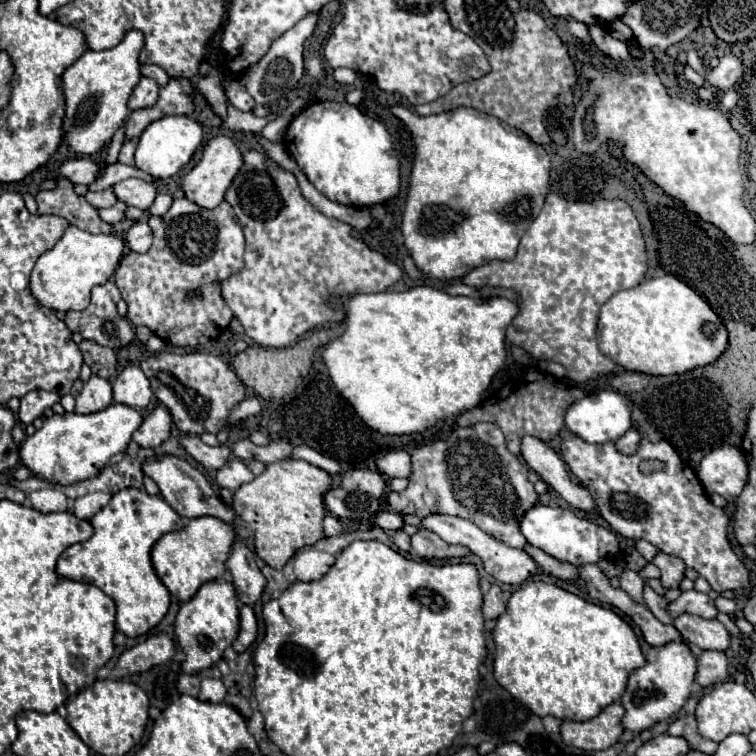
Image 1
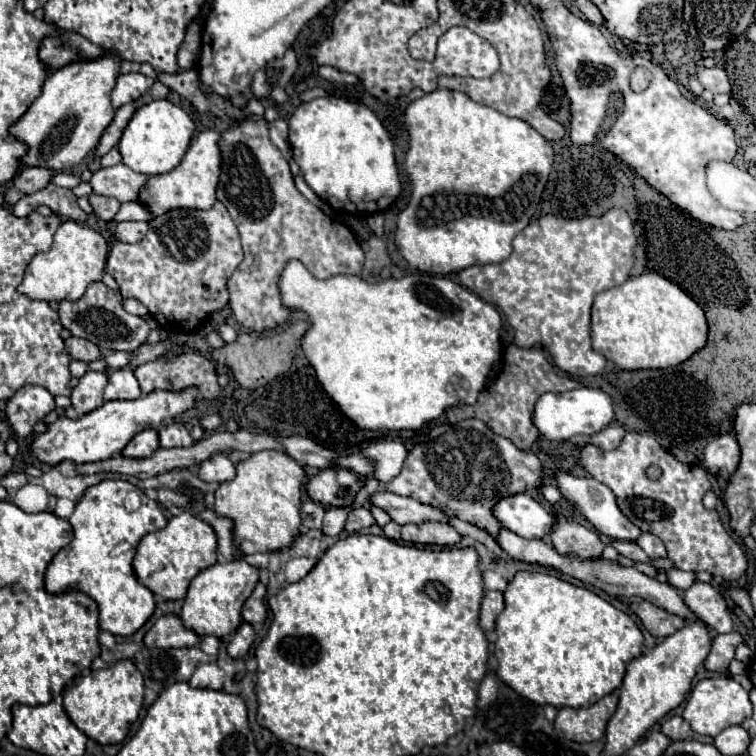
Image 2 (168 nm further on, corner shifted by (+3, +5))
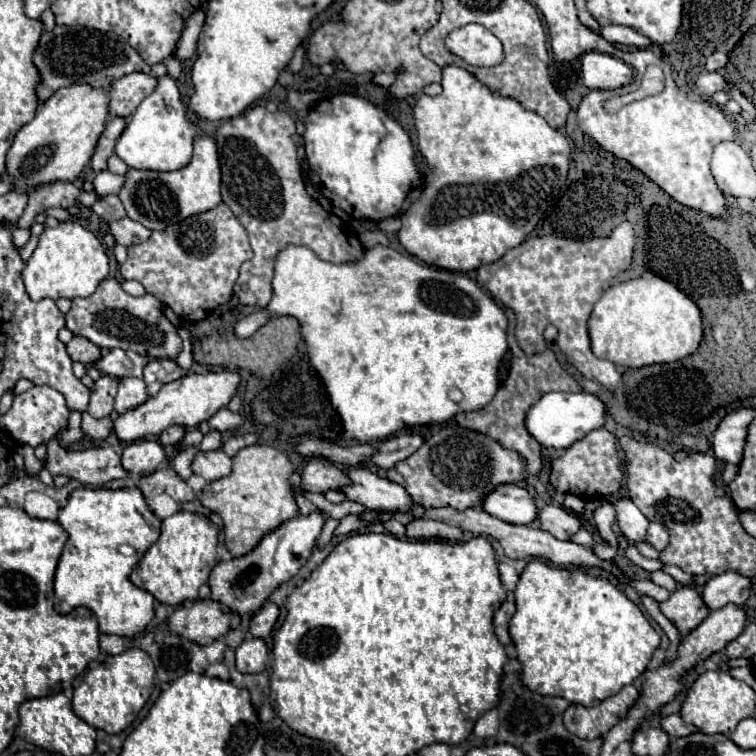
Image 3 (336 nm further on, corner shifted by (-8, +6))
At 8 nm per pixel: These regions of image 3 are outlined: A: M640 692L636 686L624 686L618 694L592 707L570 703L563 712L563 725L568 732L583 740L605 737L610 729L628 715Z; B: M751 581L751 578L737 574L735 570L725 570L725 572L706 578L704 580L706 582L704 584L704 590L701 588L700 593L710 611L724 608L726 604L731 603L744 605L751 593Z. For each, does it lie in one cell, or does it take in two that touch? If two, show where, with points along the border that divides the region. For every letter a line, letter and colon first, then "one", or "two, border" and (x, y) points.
A: one
B: one

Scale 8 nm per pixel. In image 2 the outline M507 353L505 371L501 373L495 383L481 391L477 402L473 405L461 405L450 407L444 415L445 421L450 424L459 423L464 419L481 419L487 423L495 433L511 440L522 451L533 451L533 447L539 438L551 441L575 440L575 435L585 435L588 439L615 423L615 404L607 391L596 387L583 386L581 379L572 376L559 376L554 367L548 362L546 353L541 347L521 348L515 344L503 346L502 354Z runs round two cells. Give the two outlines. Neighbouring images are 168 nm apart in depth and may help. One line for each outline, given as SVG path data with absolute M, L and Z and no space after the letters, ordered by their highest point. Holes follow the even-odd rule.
M515 344L503 346L502 354L507 353L505 371L501 373L495 383L481 391L477 402L473 405L450 407L444 415L445 421L450 424L459 423L464 419L481 419L487 423L495 433L511 440L522 451L533 451L533 447L542 433L538 431L534 418L534 409L537 400L544 393L564 393L583 386L581 379L572 376L559 376L554 367L548 362L546 353L541 347L521 348Z
M581 386L564 393L544 393L537 400L533 421L542 438L551 441L575 440L575 435L588 439L615 423L615 404L607 391L596 387Z

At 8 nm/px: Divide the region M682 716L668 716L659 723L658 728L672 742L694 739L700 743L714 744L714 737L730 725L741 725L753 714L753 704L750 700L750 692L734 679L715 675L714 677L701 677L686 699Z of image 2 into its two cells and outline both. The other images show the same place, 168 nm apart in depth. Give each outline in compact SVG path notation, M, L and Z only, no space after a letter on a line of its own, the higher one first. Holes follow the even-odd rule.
M715 675L714 677L701 677L686 699L683 719L691 725L694 733L702 736L714 738L720 731L730 727L730 725L741 725L747 718L753 714L753 704L750 700L750 692L734 679L729 677Z
M682 716L666 717L666 719L659 723L658 728L667 735L672 742L694 739L700 743L714 744L714 738L694 733L691 725L689 725Z

